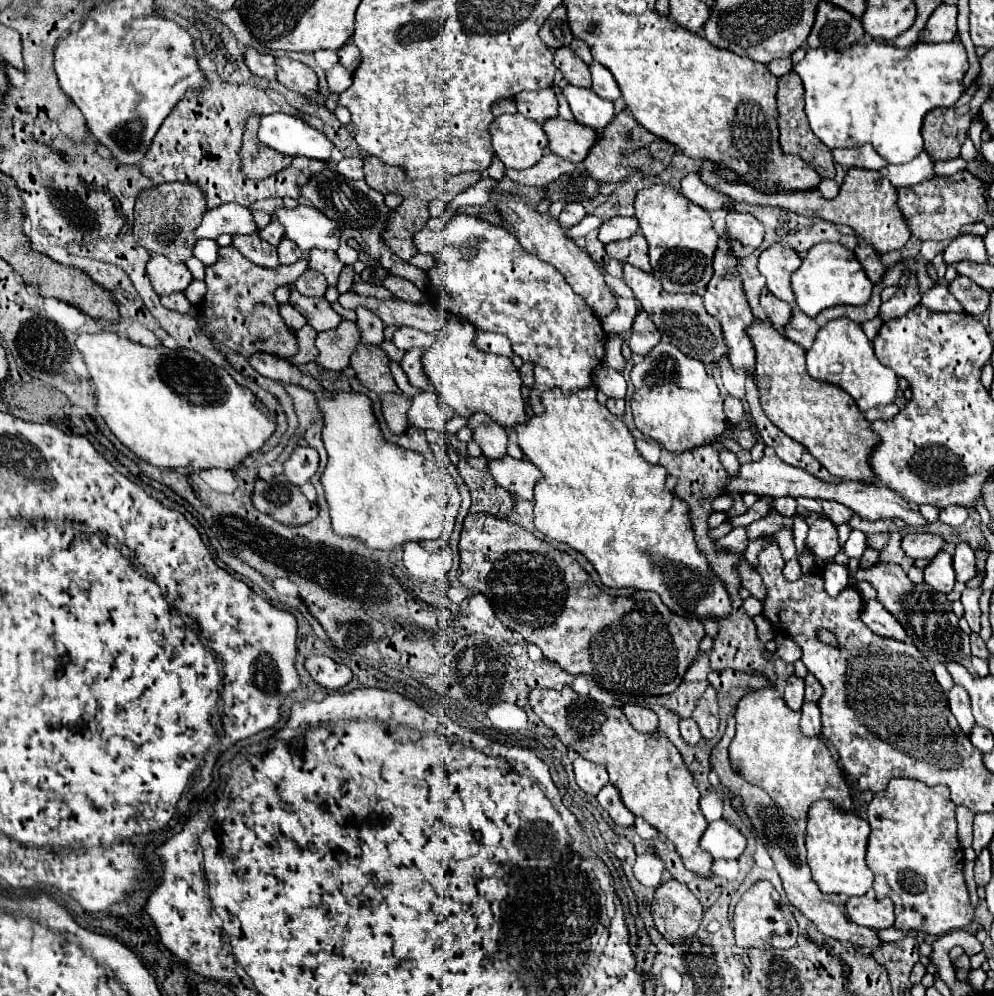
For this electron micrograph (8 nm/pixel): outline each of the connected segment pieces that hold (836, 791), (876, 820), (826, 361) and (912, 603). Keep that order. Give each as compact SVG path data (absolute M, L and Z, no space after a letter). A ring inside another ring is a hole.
M760 688L754 692L744 694L740 698L736 710L736 736L730 744L730 762L732 768L746 780L752 782L754 786L760 786L770 794L770 798L776 802L776 806L790 816L792 820L804 820L808 816L808 808L816 800L830 800L842 810L852 810L854 802L850 796L850 788L846 786L844 774L830 756L826 744L820 738L808 738L800 734L800 712L792 712L786 704L782 694L776 688Z
M896 778L888 782L888 788L874 794L872 802L868 804L868 824L872 828L872 834L868 838L868 854L866 862L868 868L874 872L874 892L876 898L888 896L894 902L894 914L896 930L910 930L916 928L918 932L926 934L946 934L958 928L964 928L972 922L974 910L968 900L966 882L962 876L962 848L956 836L956 806L952 806L950 790L948 786L926 786L920 780L912 778ZM900 810L906 810L910 818L902 818L900 822Z
M848 318L830 320L820 330L820 334L816 334L814 346L806 352L806 366L808 366L808 374L812 378L836 384L842 390L846 390L862 412L882 406L882 404L894 404L894 400L896 400L898 376L894 374L894 370L880 364L880 360L874 354L872 344L868 344L866 334L862 332L860 324L856 324Z
M878 562L876 566L868 570L856 570L852 574L856 582L868 580L878 590L878 602L884 604L884 608L894 614L894 618L904 626L908 632L908 638L912 644L926 656L928 662L962 662L964 658L970 658L970 640L968 634L964 634L958 626L958 618L950 610L950 602L946 600L946 594L934 592L928 584L912 584L904 570L892 562Z

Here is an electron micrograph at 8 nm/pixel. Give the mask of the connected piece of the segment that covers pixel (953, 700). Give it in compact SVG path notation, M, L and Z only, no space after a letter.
M954 686L948 694L948 702L950 702L950 710L956 716L962 732L970 734L972 726L974 726L974 718L972 718L972 710L970 710L968 692L962 686Z

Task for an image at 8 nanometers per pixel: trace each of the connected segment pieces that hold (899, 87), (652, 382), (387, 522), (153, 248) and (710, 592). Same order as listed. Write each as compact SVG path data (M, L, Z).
M870 40L866 44L856 42L844 52L810 48L794 70L804 82L806 116L810 128L828 148L856 148L870 142L874 150L890 164L904 164L922 152L922 136L918 136L918 132L926 112L936 106L952 106L964 92L962 78L968 70L968 60L964 46L958 42L918 42L908 48L896 48L892 44Z
M660 342L652 352L644 356L644 362L636 364L630 372L634 384L634 398L630 402L636 428L660 442L668 452L682 454L696 446L714 444L718 436L728 428L728 420L722 408L722 394L700 360L688 358L674 344Z
M252 354L248 362L266 378L294 382L318 394L324 412L322 440L328 452L328 464L320 482L330 506L332 528L338 536L356 538L372 550L396 550L408 540L440 538L444 514L438 504L438 490L424 472L424 458L382 438L370 400L364 394L324 392L314 378L300 374L296 366L272 354Z
M170 182L140 192L134 210L134 238L148 252L162 254L172 262L186 262L192 256L196 238L194 228L206 212L206 200L198 186L184 182Z
M592 386L574 396L564 396L560 388L544 390L540 400L546 412L514 426L524 458L536 464L544 474L534 486L536 528L544 536L564 542L584 554L598 572L600 582L608 588L656 592L672 612L690 618L726 616L730 612L728 592L708 568L706 558L694 542L688 506L666 488L666 470L648 464L638 454L626 424L596 402L596 388Z

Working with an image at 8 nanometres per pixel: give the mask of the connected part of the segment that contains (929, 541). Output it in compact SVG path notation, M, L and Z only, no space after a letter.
M908 534L902 538L902 550L910 558L928 558L932 560L944 546L942 536L938 534Z

